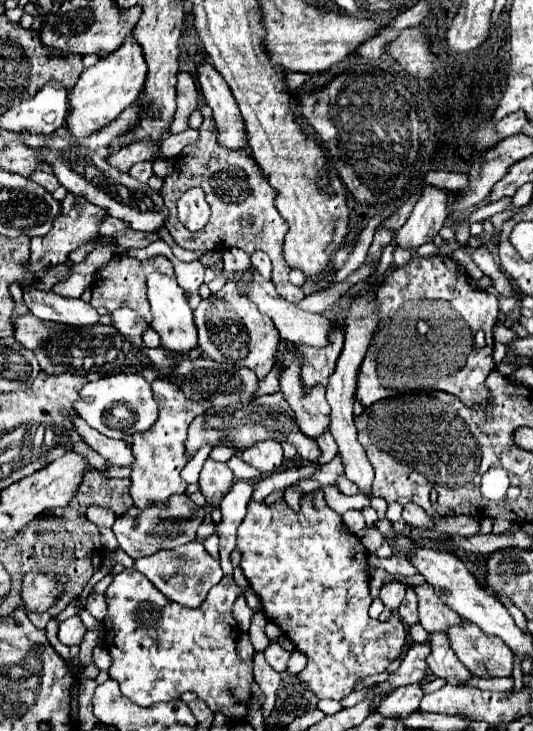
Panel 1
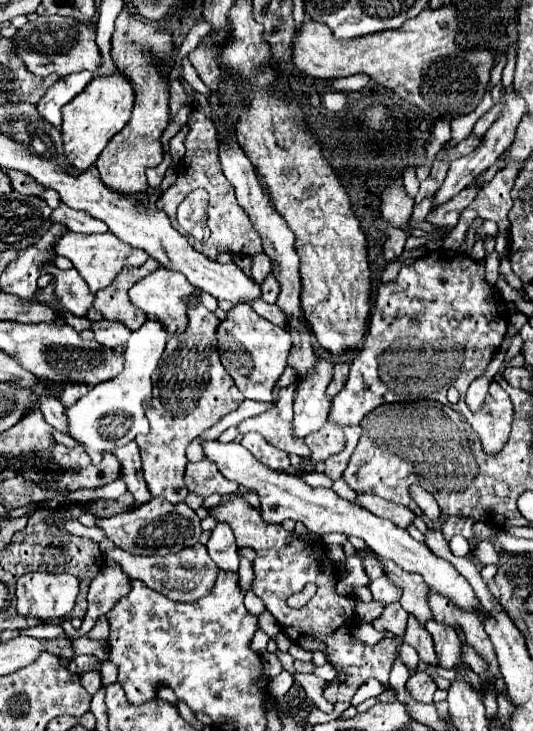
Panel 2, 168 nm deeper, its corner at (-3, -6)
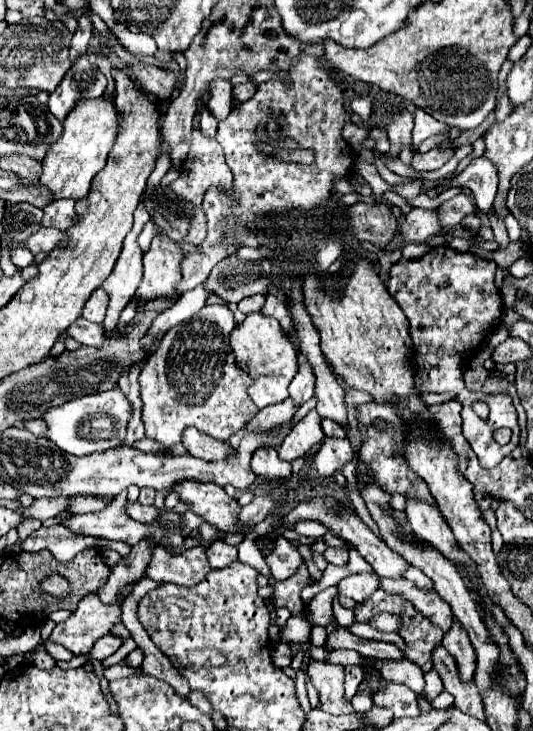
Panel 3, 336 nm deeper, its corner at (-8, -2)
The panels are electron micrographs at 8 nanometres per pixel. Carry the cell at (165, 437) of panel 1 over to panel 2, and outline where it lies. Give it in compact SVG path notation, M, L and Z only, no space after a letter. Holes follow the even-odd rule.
M204 304L188 308L186 316L188 316L188 326L186 326L184 334L168 340L166 350L162 354L162 362L158 364L158 370L154 370L152 402L146 404L146 418L150 420L150 432L136 438L136 442L140 446L140 454L142 454L144 478L146 478L146 484L150 488L152 496L164 496L172 504L182 502L188 496L186 484L182 482L182 474L188 464L188 460L184 456L186 446L194 438L198 438L204 430L214 426L222 416L226 416L228 412L234 412L244 400L244 396L236 388L232 376L224 370L224 366L220 362L218 342L216 342L216 330L220 326L220 318L212 312L208 312L204 308Z

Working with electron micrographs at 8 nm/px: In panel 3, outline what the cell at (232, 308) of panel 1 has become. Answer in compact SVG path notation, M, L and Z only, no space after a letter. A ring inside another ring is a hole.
M261 312L247 314L247 318L231 332L231 348L237 364L255 380L249 388L249 396L257 408L283 402L289 396L287 386L297 374L297 350L275 318L263 316Z

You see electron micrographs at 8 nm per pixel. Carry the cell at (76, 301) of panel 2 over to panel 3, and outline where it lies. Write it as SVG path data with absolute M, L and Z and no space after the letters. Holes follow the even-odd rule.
M103 288L95 290L95 294L85 302L83 306L83 318L93 320L93 322L103 322L105 310L107 310L107 292Z

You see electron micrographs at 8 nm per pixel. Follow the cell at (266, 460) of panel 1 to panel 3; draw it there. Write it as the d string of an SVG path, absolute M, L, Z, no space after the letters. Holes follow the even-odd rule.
M261 446L259 450L255 450L251 470L269 480L283 480L291 476L291 464L283 462L273 446Z

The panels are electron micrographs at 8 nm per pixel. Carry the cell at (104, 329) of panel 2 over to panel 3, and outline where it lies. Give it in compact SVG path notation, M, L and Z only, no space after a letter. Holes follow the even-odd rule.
M77 318L67 328L67 334L71 338L75 338L77 342L85 344L85 346L103 346L103 342L105 342L105 328L103 328L103 324L89 322L85 318Z

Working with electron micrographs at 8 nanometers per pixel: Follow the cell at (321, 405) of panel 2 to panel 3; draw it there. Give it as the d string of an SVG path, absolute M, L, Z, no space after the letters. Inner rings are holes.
M309 410L309 414L299 420L291 434L287 434L287 438L283 440L283 444L277 448L279 456L283 460L295 460L299 456L305 456L315 444L323 442L325 434L323 434L323 428L321 428L321 418L317 414L317 410Z

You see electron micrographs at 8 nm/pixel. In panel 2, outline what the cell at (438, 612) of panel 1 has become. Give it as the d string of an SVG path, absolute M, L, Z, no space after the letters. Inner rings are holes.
M378 558L384 566L384 574L388 576L388 580L402 588L402 598L400 598L400 604L402 608L416 616L418 622L428 622L432 618L430 614L430 608L428 608L428 602L426 602L426 594L428 594L428 586L424 584L422 576L420 574L412 574L412 572L406 572L402 568L398 568L394 562L386 560L386 558Z

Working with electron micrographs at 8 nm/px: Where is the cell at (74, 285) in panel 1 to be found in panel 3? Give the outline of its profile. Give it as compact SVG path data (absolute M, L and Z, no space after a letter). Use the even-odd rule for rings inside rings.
M41 228L39 232L35 232L27 242L25 246L33 252L33 254L39 254L39 252L49 252L54 248L62 248L67 246L67 234L61 232L61 230L55 230L55 228Z

